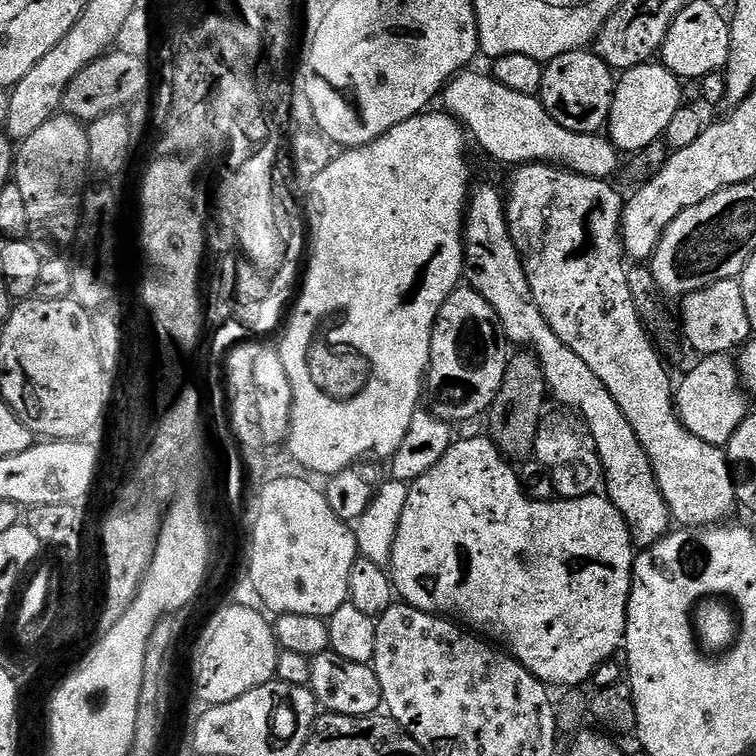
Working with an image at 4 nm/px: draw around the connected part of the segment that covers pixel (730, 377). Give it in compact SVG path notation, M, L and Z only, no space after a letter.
M719 352L697 359L684 373L684 381L681 384L679 381L674 388L676 413L680 421L690 434L698 434L702 442L727 446L738 426L742 426L744 419L750 415L750 396L740 379L737 361L729 353Z

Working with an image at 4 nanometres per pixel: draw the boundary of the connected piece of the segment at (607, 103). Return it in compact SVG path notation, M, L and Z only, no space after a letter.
M595 51L567 52L544 64L544 77L538 98L544 104L550 118L554 118L554 122L558 122L558 126L566 126L566 130L575 132L599 133L608 122L608 115L614 102L616 81L617 77L614 75L613 69L609 68L606 62L602 62L602 58L598 58Z

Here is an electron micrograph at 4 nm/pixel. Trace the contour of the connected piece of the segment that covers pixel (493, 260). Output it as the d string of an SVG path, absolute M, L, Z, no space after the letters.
M479 184L475 185L471 193L464 217L463 279L467 287L482 294L482 298L490 302L494 314L498 314L498 322L509 345L527 350L536 357L536 361L542 366L551 399L556 399L560 403L557 405L565 409L575 410L592 432L603 468L602 484L605 489L608 487L606 495L624 515L633 545L640 550L649 548L668 535L673 523L654 470L650 466L650 458L642 442L638 442L634 426L626 422L622 406L614 402L610 390L602 386L598 374L594 374L594 370L590 370L590 366L586 366L586 362L582 362L582 358L578 358L578 354L574 354L574 350L570 350L570 346L566 346L566 342L562 342L562 338L558 338L554 330L550 330L550 322L546 322L542 310L538 310L534 302L534 294L530 290L518 246L514 246L514 238L508 229L505 197L501 189L499 192L494 185Z

